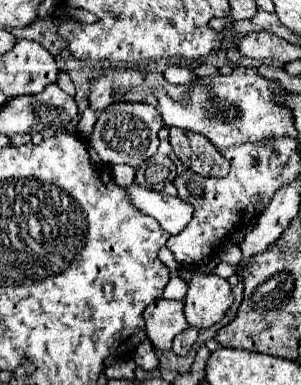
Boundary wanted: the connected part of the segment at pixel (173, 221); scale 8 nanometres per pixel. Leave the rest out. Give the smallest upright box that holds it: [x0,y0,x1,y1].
[126,183,192,235]

